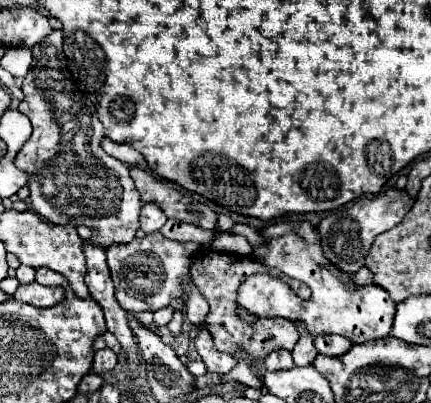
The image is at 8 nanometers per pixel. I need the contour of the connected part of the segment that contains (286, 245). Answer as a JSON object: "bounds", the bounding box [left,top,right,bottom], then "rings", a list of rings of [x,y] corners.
{"bounds":[251,221,395,343],"rings":[[[283,221],[269,225],[259,231],[265,237],[265,243],[255,247],[251,253],[253,261],[259,261],[267,269],[275,269],[287,277],[297,277],[311,289],[311,299],[303,303],[303,307],[295,309],[295,321],[305,323],[311,335],[323,333],[337,333],[353,343],[367,343],[375,339],[389,337],[393,315],[395,315],[395,301],[391,301],[389,293],[383,291],[379,285],[355,285],[353,275],[335,269],[323,257],[319,229],[313,227],[309,221]]]}

